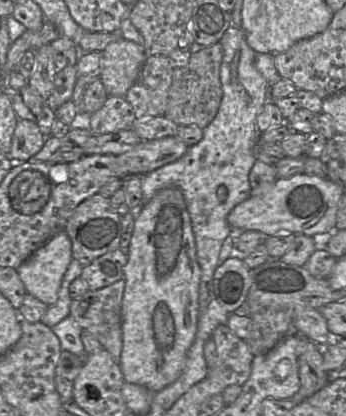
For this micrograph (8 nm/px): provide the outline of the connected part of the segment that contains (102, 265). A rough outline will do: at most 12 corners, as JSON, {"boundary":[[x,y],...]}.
{"boundary":[[120,248],[83,267],[90,291],[123,278],[128,257]]}

